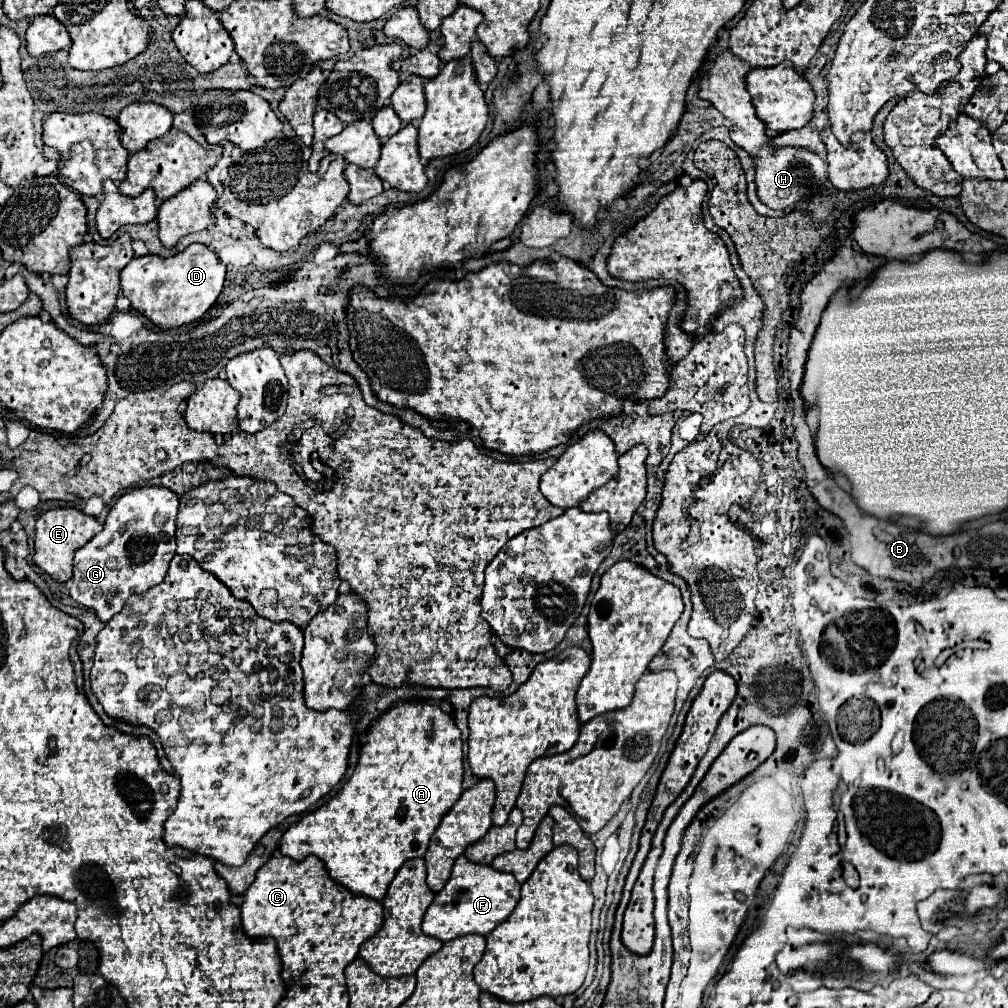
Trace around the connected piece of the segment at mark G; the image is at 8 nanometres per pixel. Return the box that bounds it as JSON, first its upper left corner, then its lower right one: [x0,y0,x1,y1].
[69,486,179,622]

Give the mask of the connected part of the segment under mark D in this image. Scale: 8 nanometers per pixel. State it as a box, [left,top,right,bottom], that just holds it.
[121,244,225,328]

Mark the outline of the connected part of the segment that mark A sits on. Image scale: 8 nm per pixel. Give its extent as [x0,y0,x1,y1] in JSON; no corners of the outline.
[281,702,463,902]

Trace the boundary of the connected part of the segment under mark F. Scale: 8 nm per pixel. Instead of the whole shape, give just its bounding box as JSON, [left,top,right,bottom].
[421,856,521,942]

